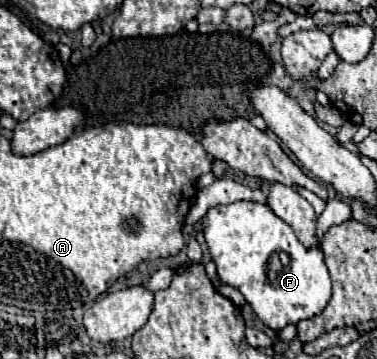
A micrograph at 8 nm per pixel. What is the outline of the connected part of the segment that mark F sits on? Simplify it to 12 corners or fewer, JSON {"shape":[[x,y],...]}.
{"shape":[[269,205],[201,219],[219,279],[273,331],[331,299],[323,251]]}

